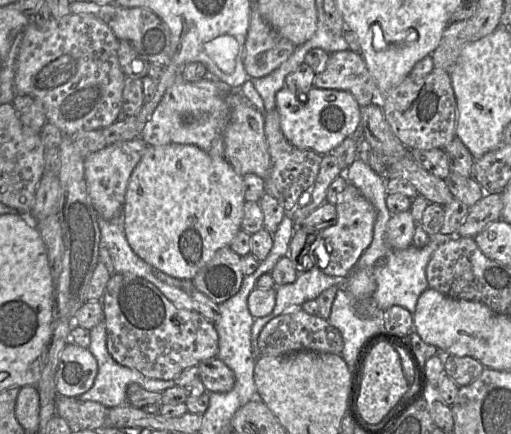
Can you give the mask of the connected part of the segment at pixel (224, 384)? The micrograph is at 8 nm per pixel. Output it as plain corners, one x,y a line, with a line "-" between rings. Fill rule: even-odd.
219,358
203,360
197,366
200,380
208,393
226,393
234,387
233,371

